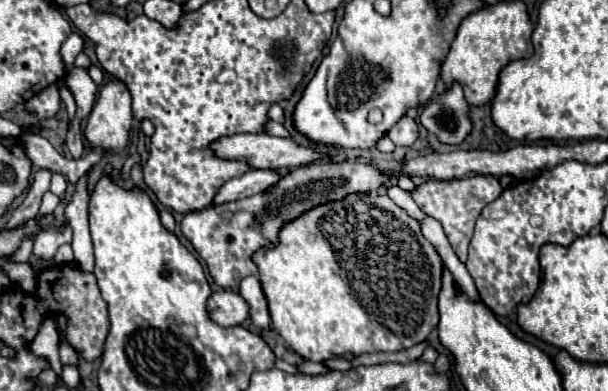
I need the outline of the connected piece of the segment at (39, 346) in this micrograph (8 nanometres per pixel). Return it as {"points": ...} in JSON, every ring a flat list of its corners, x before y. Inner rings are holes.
{"points":[[47,319,47,321,45,321,45,325,41,327,41,331,37,333,35,341,31,343,31,349,33,349,33,353,35,353,35,355,49,359,51,369,53,369,57,375,61,375,63,365,61,365,61,361,59,361,57,337,59,337,59,335,57,335,57,329,55,329,55,321]]}

